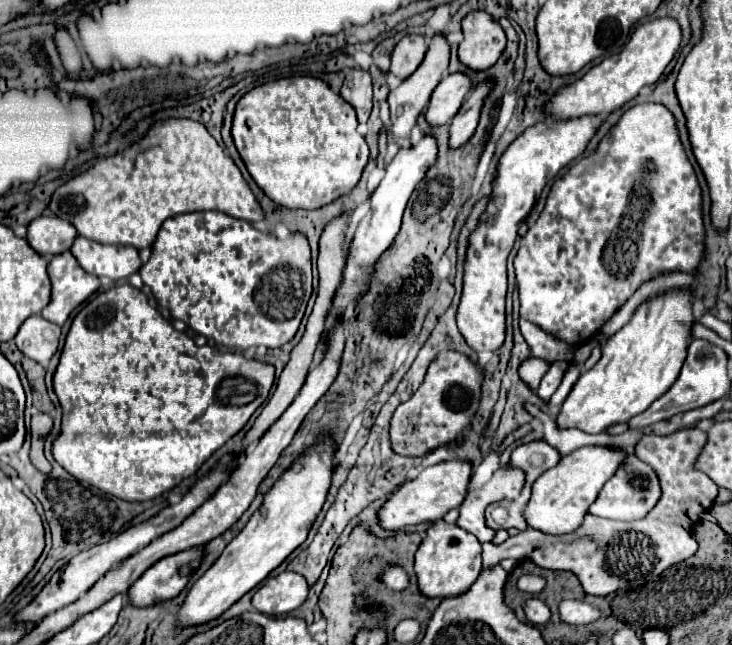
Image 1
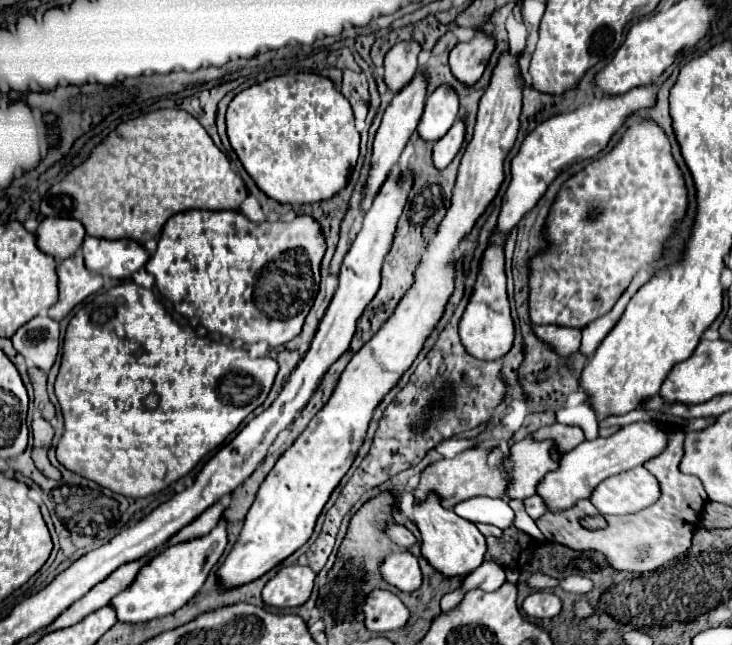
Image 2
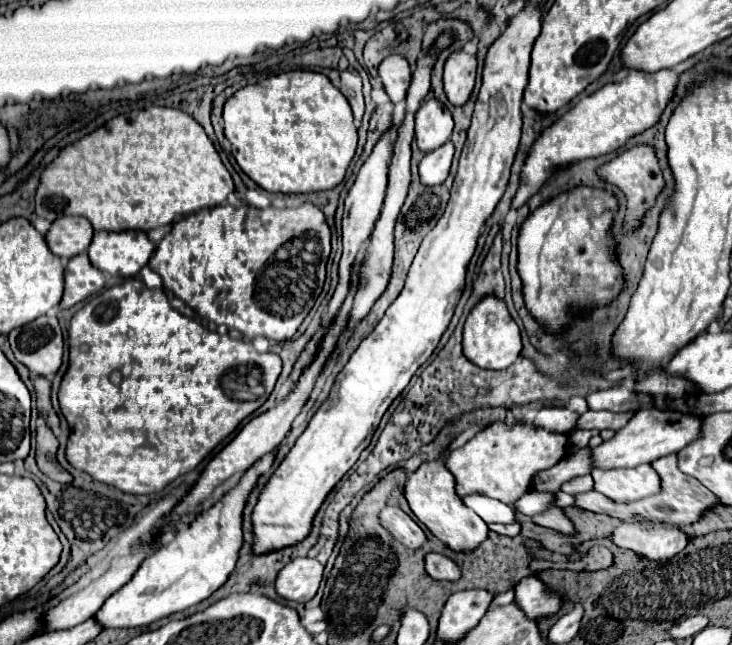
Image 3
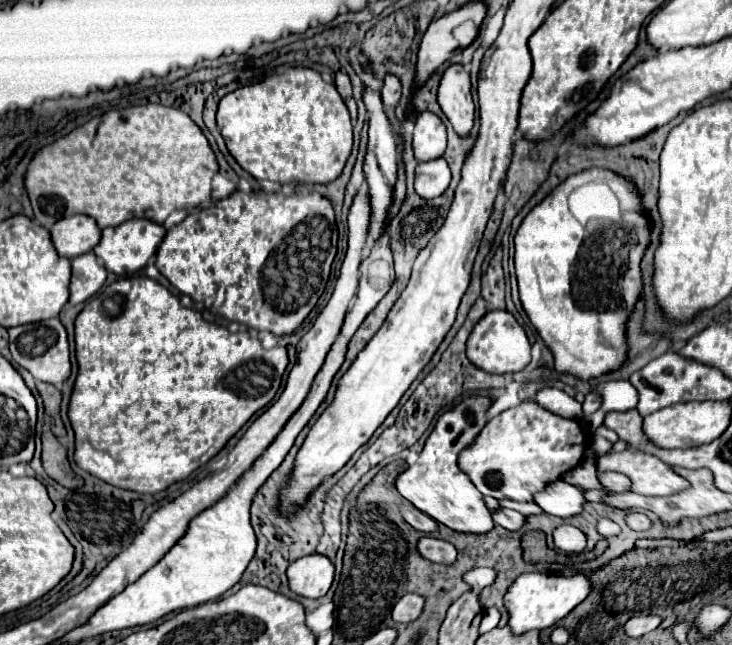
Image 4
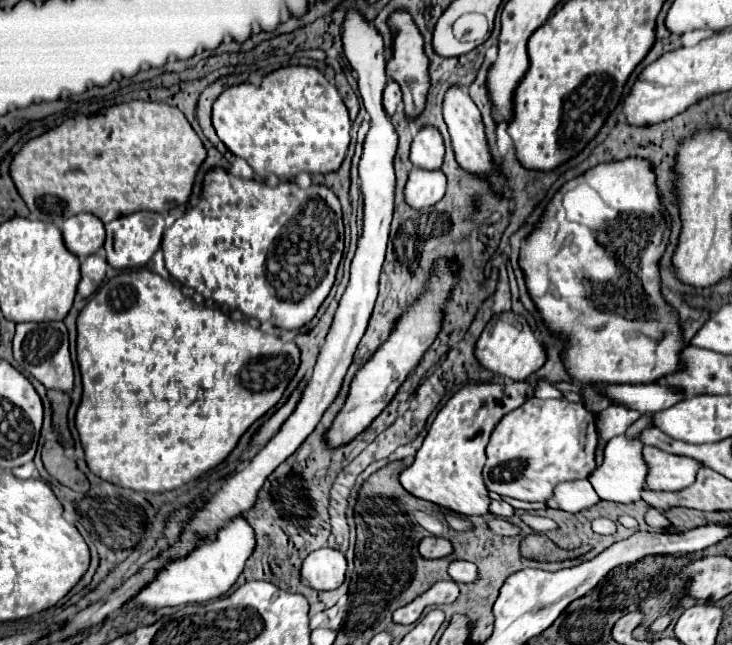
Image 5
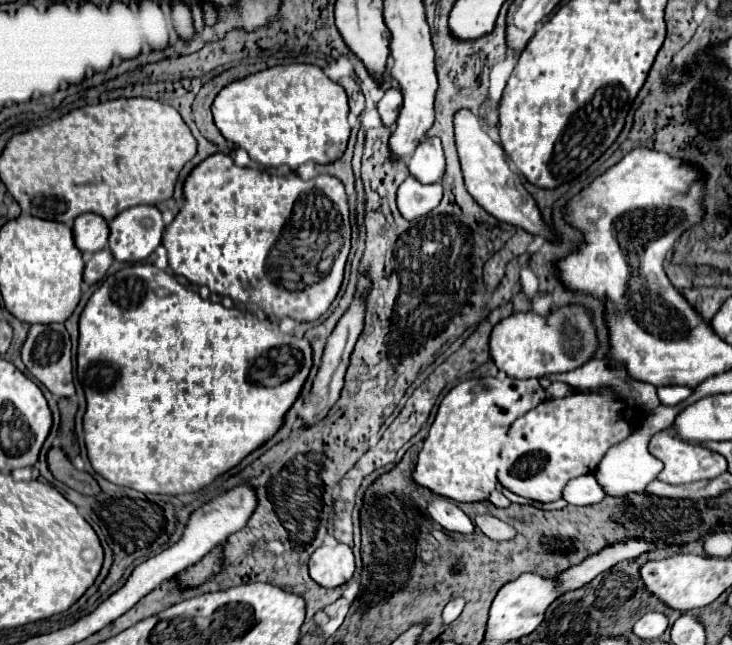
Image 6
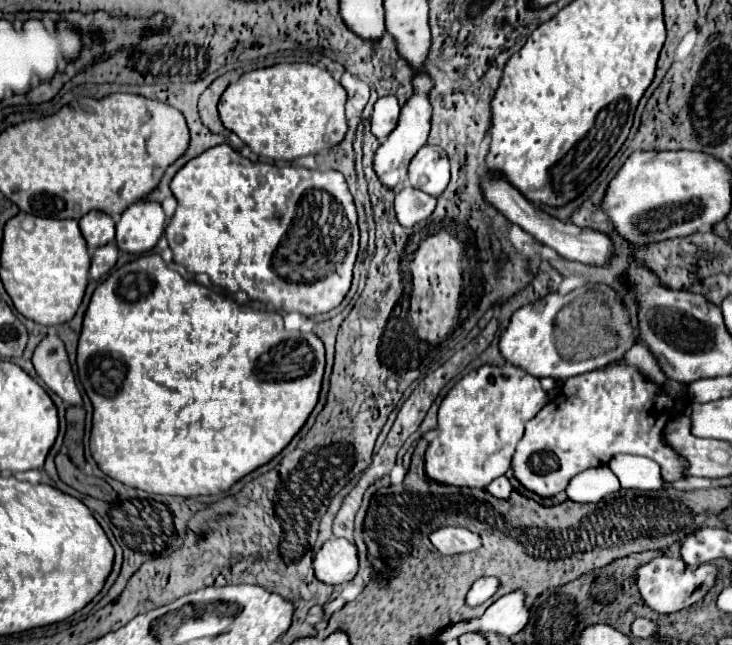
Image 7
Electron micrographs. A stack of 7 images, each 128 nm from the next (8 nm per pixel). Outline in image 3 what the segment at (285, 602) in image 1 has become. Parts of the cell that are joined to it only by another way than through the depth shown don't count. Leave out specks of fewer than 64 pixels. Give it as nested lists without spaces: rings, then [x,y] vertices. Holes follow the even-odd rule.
[[[296,558],[288,562],[276,578],[276,592],[292,602],[308,602],[316,596],[324,576],[324,564],[314,558]]]

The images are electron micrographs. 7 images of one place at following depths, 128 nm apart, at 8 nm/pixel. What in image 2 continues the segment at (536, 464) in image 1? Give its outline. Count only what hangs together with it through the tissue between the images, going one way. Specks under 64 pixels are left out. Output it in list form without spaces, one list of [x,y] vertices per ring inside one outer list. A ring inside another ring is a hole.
[[[560,422],[540,428],[534,436],[536,438],[552,438],[554,444],[560,448],[560,452],[568,452],[568,450],[576,448],[580,442],[584,442],[584,432],[580,426],[566,426]]]

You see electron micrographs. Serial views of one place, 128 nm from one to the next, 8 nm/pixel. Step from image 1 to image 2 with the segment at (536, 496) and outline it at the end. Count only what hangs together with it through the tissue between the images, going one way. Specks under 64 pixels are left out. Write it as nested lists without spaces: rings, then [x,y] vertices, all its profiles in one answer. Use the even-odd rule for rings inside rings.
[[[634,422],[628,426],[622,426],[616,434],[608,438],[596,438],[592,442],[584,440],[578,444],[574,450],[566,452],[560,458],[560,468],[556,472],[550,472],[538,486],[538,494],[544,498],[548,504],[548,510],[558,510],[558,508],[570,508],[574,502],[580,498],[588,498],[592,490],[608,476],[632,470],[636,466],[646,464],[650,458],[658,456],[664,452],[668,446],[670,430],[662,428],[660,424],[654,422]]]

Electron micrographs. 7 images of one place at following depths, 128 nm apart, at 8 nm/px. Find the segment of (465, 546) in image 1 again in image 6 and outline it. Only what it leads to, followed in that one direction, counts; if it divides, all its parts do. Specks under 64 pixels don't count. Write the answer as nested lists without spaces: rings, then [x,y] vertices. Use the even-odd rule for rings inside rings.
[[[498,372],[494,378],[462,380],[440,402],[438,414],[418,454],[414,480],[458,502],[486,500],[498,484],[500,448],[508,436],[508,428],[542,400],[546,400],[544,388],[536,378],[516,380],[506,372]]]

